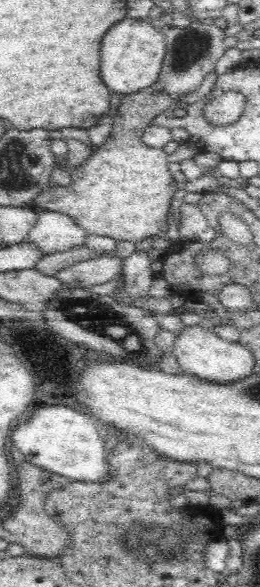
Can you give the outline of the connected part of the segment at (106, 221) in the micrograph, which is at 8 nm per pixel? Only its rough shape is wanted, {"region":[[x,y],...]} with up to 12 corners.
{"region":[[180,96],[122,97],[106,142],[46,185],[39,211],[89,236],[140,242],[168,229],[177,190],[142,142]]}

